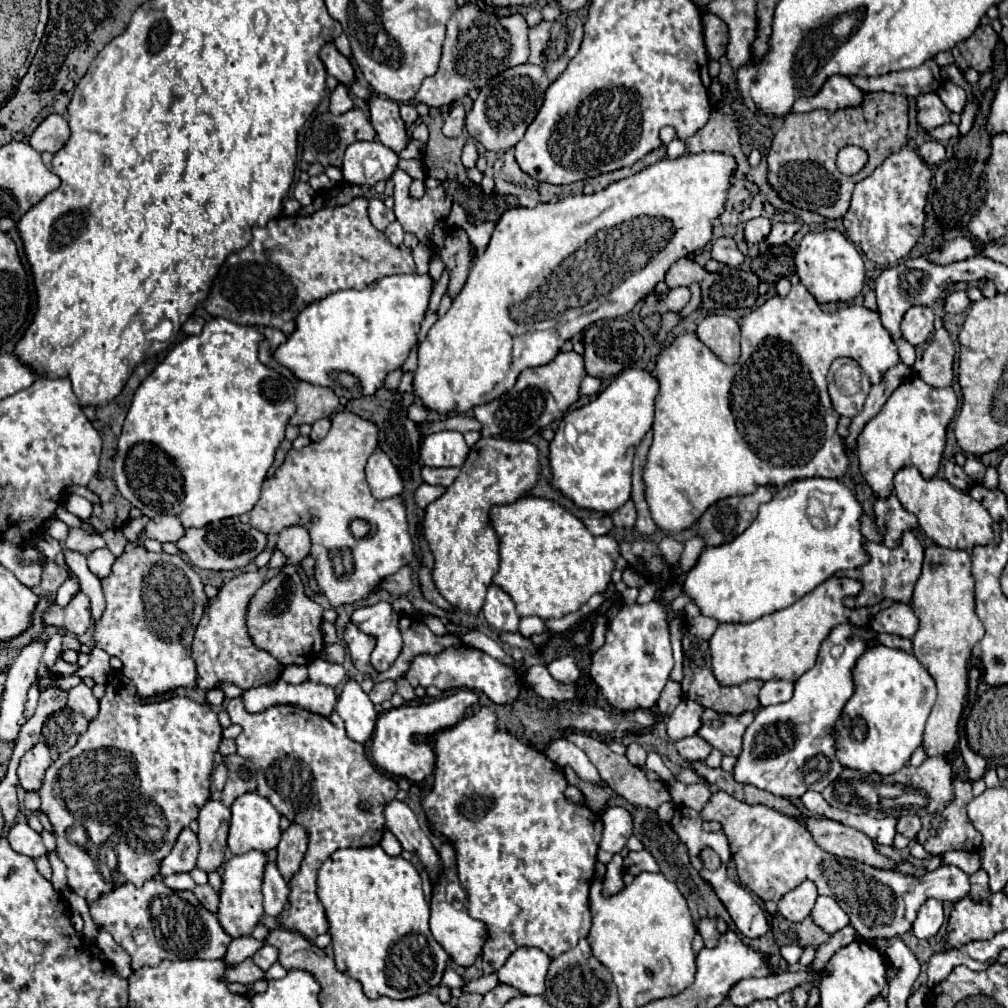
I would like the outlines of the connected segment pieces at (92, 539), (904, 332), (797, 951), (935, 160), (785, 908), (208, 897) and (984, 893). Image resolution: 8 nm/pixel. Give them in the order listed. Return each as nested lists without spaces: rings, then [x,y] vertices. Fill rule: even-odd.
[[[69,528],[69,536],[67,536],[67,540],[65,540],[65,546],[69,548],[69,550],[75,550],[75,552],[81,552],[81,554],[91,554],[93,550],[97,550],[97,548],[103,548],[105,546],[105,540],[99,536],[99,534],[93,534],[93,536],[89,536],[89,534],[85,534],[83,530],[79,530],[79,528]]]
[[[911,306],[901,322],[901,336],[911,344],[923,344],[933,332],[933,310],[927,306]]]
[[[789,944],[789,946],[783,946],[783,948],[781,948],[781,956],[783,956],[783,958],[787,960],[787,964],[791,964],[791,966],[795,966],[795,964],[799,962],[801,954],[803,954],[803,946],[799,946],[799,944]]]
[[[937,140],[925,142],[925,144],[919,148],[919,154],[921,154],[921,158],[923,158],[929,166],[941,164],[941,162],[945,160],[945,148],[943,148]]]
[[[811,880],[801,882],[797,888],[793,888],[791,892],[787,892],[781,900],[779,900],[779,914],[783,914],[787,920],[791,922],[801,922],[805,916],[811,914],[813,904],[817,900],[817,886]]]
[[[203,884],[203,886],[195,886],[195,896],[197,900],[209,910],[209,912],[217,912],[217,904],[219,904],[219,894],[209,886],[209,884]]]
[[[979,870],[979,872],[975,872],[973,876],[971,876],[971,892],[969,892],[969,896],[973,898],[973,900],[983,900],[983,898],[987,898],[991,894],[991,890],[989,890],[989,878],[987,878],[987,872],[985,870]]]

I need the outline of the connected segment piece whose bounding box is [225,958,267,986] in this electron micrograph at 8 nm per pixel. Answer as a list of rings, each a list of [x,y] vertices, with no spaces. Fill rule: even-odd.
[[[251,958],[243,960],[235,968],[227,968],[225,976],[227,976],[227,982],[243,982],[245,986],[251,986],[257,980],[265,980],[267,978],[267,974]]]

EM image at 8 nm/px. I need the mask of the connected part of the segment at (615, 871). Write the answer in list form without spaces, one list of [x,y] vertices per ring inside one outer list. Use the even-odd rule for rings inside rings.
[[[615,854],[613,860],[607,864],[607,872],[603,878],[603,892],[615,894],[621,888],[623,888],[623,858]]]

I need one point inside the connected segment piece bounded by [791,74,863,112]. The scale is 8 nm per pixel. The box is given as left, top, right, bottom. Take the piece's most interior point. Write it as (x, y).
(837, 92)

